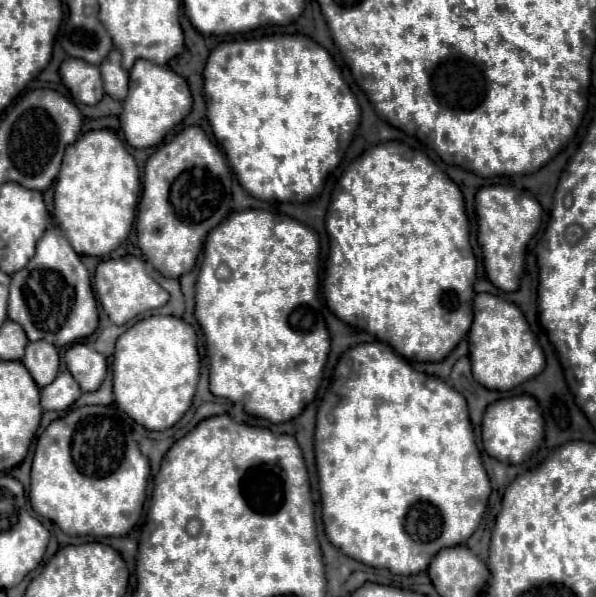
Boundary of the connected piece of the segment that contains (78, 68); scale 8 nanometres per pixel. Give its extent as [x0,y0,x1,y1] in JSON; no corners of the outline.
[59,58,105,104]

